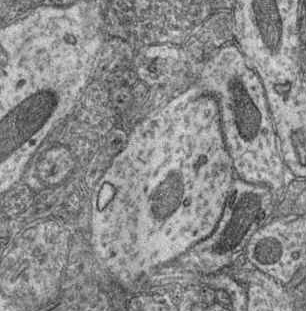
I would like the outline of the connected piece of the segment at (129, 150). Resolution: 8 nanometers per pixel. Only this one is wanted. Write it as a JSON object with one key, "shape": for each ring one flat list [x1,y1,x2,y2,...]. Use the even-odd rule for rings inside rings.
{"shape":[[193,84,185,91,176,94,160,108,152,111,129,130,125,147,113,156,110,166,95,184,91,197,89,242,99,265,114,278,121,288,127,290,140,277,154,268,175,262,178,256,213,233,222,216,233,181,234,166,224,141,218,102,213,96,204,93,198,85]]}

